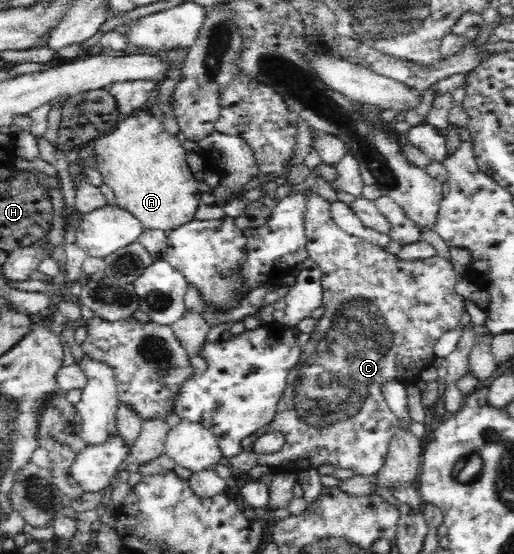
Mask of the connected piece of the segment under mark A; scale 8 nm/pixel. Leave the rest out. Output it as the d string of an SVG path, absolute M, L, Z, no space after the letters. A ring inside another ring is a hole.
M147 109L136 111L132 116L121 119L120 124L108 134L91 142L95 149L97 172L103 176L103 183L113 189L113 204L128 210L143 226L143 229L171 232L195 219L197 209L202 205L198 181L187 164L187 150L164 128L163 121L156 120Z

